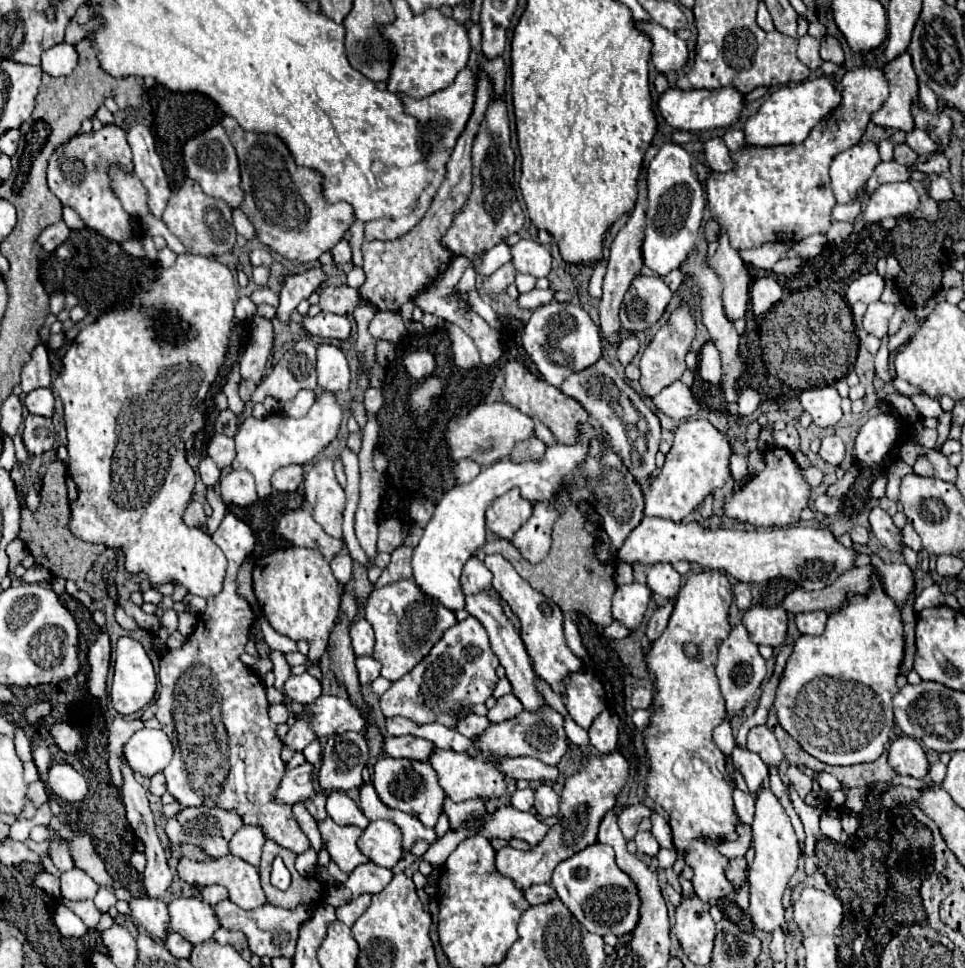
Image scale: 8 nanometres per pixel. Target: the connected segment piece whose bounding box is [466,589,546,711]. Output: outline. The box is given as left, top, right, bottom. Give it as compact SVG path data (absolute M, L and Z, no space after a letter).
M488 589L480 591L480 593L474 593L474 595L466 595L466 611L472 617L476 617L484 625L484 629L488 631L492 651L500 659L500 665L506 669L506 679L512 683L512 693L518 697L518 701L524 705L526 711L540 711L546 705L546 699L538 691L538 685L536 685L538 677L534 673L534 667L532 667L530 657L526 653L526 647L524 647L524 643L520 639L520 633L516 631L514 623L506 617L506 613L504 613L502 605L498 603L498 599L494 599L488 593Z

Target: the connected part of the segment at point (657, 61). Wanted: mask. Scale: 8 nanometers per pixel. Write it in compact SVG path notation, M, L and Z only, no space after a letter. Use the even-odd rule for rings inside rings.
M638 21L638 27L652 39L652 63L660 73L680 71L688 61L686 41L658 23Z

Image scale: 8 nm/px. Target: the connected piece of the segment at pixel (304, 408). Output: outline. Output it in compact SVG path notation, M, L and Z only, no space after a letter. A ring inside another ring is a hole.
M302 389L302 391L296 393L294 399L286 401L286 403L280 403L280 411L286 413L286 415L290 415L290 417L302 417L302 415L306 415L310 411L314 399L316 399L314 391Z

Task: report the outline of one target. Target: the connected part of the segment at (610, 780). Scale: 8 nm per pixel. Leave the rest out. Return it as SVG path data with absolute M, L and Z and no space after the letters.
M620 753L600 755L600 757L588 757L584 761L584 767L580 773L572 775L564 783L564 791L560 797L560 813L558 813L558 825L550 829L550 835L542 839L534 849L530 851L518 851L512 847L502 847L496 851L496 871L510 877L518 889L526 889L536 883L550 883L554 867L572 857L576 851L596 843L598 823L606 811L610 811L616 805L618 793L622 791L628 777L628 763Z

